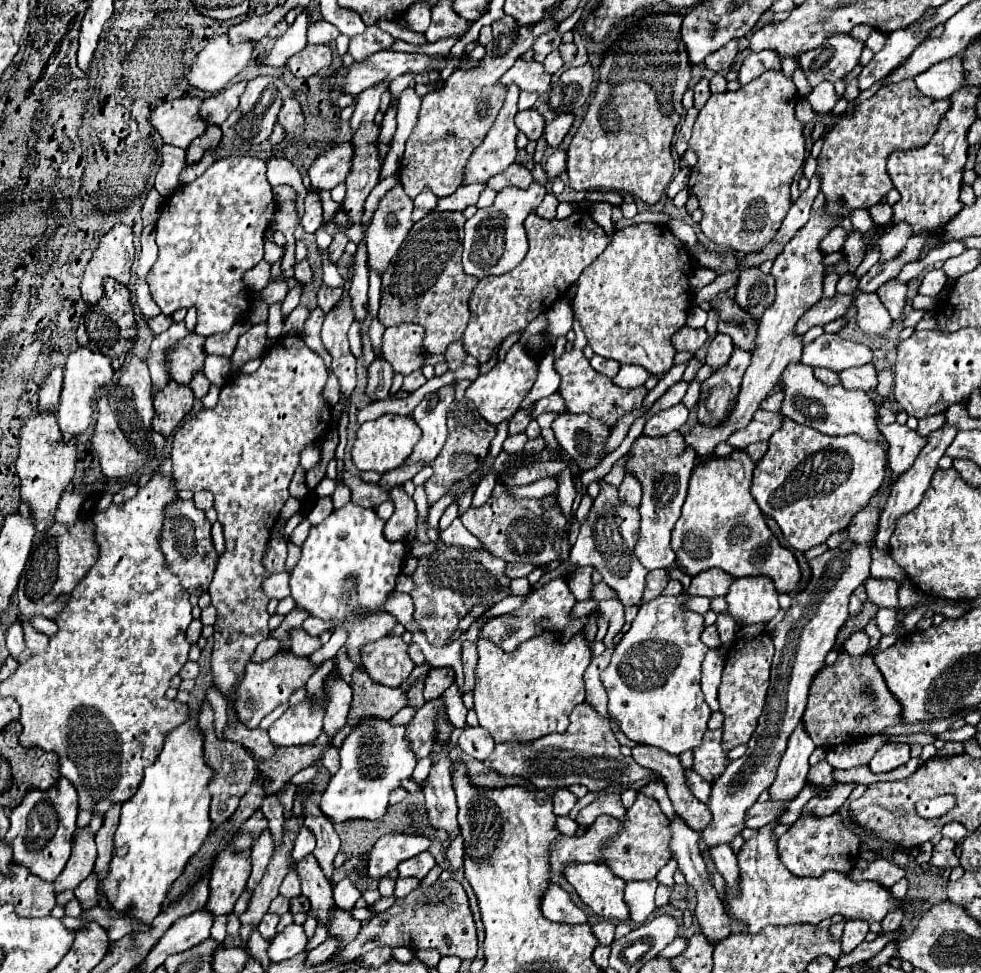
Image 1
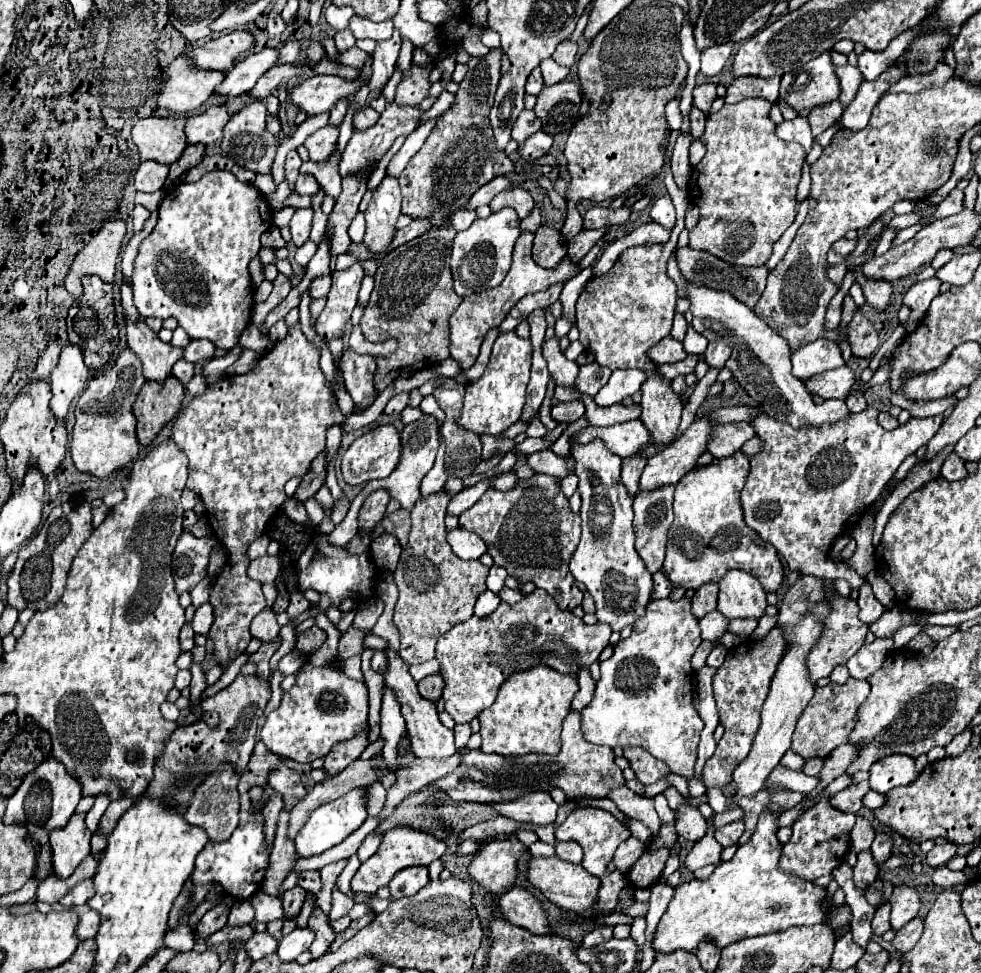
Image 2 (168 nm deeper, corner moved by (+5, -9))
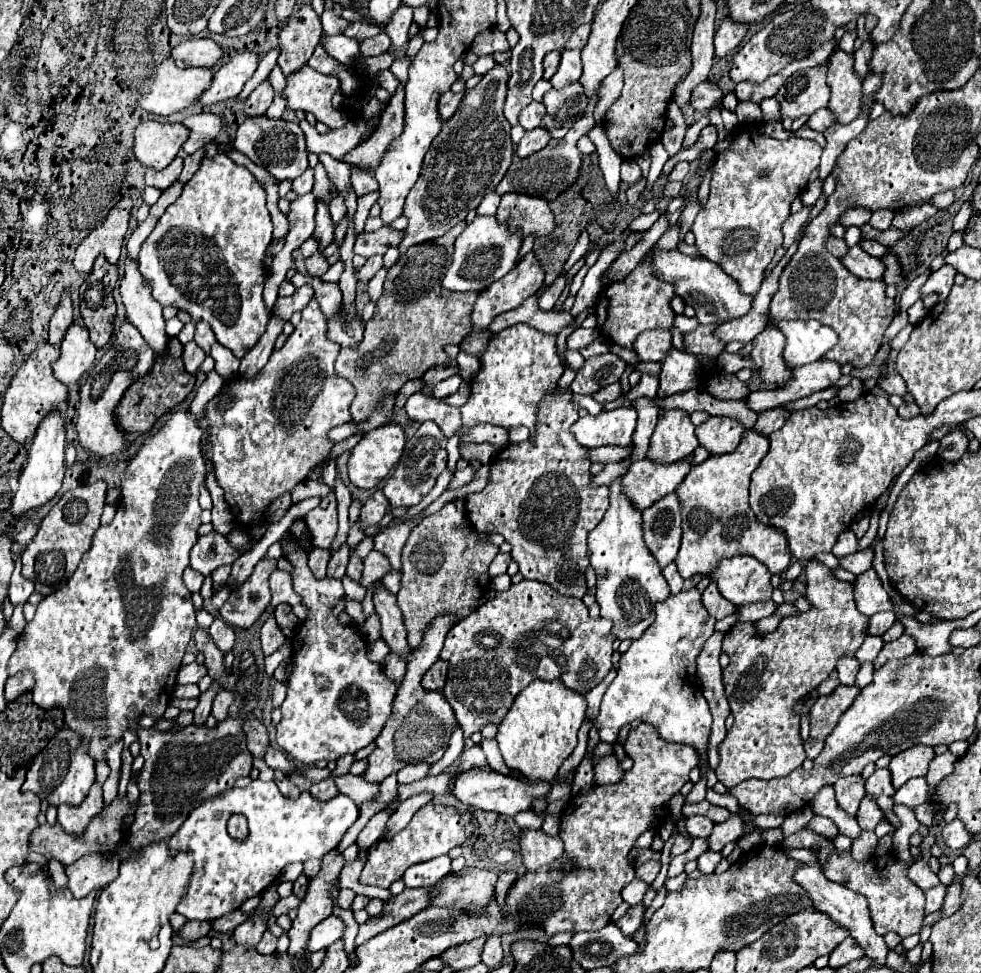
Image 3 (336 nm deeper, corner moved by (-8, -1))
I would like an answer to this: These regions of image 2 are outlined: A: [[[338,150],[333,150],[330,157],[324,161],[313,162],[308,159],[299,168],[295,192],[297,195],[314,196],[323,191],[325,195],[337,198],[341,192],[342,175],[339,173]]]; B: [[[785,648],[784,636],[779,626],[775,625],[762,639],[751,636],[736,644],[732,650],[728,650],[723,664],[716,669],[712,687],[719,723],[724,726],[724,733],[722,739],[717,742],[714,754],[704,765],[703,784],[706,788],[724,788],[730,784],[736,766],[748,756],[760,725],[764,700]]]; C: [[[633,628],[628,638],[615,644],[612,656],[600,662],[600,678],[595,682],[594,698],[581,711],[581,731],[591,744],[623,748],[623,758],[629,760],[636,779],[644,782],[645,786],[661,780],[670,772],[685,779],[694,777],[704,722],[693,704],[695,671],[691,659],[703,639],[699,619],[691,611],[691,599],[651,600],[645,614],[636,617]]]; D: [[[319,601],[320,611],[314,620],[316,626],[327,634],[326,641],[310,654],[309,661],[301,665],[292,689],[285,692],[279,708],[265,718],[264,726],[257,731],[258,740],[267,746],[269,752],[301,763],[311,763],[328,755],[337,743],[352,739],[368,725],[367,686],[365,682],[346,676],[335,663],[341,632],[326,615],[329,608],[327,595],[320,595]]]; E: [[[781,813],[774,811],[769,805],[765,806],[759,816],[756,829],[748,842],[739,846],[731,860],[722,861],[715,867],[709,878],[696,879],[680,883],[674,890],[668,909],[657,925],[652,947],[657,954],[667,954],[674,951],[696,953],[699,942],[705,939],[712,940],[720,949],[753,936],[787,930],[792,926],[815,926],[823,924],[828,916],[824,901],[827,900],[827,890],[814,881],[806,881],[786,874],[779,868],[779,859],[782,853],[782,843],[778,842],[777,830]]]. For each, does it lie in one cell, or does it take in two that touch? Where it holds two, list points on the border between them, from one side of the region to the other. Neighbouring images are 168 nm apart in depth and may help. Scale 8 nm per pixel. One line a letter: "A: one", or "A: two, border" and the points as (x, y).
A: two, border (299, 173), (309, 173), (317, 181), (321, 190)
B: one
C: two, border (623, 748), (627, 746), (643, 747), (651, 755), (660, 759), (671, 771)
D: two, border (309, 660), (318, 666), (331, 662), (334, 663)
E: one

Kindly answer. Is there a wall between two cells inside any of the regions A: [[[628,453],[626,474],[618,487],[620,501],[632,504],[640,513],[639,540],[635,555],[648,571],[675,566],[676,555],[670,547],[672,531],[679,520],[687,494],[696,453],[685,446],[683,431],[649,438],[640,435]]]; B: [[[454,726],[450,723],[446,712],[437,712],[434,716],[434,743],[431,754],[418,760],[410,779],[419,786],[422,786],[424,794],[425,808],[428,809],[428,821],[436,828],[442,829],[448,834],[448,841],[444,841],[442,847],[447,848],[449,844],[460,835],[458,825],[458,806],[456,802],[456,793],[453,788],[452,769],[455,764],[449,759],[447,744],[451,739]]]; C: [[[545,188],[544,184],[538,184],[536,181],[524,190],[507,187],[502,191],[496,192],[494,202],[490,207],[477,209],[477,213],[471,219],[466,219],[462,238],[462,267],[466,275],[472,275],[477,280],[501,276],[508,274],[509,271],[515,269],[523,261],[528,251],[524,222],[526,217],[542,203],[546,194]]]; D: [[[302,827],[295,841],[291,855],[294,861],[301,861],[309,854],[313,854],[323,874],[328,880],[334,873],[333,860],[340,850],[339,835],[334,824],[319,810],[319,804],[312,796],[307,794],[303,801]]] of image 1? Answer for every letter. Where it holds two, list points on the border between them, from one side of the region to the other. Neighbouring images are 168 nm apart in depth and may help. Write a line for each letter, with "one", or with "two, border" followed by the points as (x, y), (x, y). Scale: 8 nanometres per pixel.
A: two, border (626, 472), (630, 471), (639, 480), (641, 497), (638, 508)
B: two, border (430, 754), (432, 765), (422, 781), (422, 785)
C: one
D: two, border (302, 825), (314, 836), (315, 846), (312, 853)

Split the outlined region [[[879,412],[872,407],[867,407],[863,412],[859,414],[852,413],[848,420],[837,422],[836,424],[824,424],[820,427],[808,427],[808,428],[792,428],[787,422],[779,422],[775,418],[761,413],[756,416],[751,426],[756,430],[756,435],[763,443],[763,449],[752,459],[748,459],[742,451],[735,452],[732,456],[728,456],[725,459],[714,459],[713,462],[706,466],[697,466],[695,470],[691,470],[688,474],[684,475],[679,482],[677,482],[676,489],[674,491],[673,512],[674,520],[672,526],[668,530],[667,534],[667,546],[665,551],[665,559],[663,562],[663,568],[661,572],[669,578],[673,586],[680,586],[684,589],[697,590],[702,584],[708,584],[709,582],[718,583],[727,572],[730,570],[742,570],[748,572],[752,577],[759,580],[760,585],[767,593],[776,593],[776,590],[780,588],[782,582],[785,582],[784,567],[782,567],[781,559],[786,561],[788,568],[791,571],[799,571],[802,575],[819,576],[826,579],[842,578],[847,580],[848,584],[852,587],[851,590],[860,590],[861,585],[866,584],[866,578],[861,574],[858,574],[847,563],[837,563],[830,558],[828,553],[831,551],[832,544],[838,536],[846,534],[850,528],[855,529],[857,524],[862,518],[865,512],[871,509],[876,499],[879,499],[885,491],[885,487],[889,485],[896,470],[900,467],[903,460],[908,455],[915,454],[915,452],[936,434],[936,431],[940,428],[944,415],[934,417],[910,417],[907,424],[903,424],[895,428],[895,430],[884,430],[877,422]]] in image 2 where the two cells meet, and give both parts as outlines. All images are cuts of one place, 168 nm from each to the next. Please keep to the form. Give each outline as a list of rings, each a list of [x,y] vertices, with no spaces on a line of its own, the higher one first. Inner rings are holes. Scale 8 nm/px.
[[[867,407],[859,414],[852,413],[848,420],[820,427],[792,428],[787,422],[779,422],[764,413],[756,416],[751,423],[757,437],[762,440],[763,449],[749,459],[751,468],[741,491],[744,521],[765,543],[775,548],[791,571],[797,570],[802,575],[832,580],[842,578],[847,580],[851,590],[859,591],[861,585],[866,584],[866,578],[847,563],[837,563],[830,558],[828,553],[832,544],[838,536],[857,527],[862,515],[883,495],[885,487],[903,460],[930,441],[945,419],[942,414],[934,417],[910,417],[907,424],[888,431],[878,424],[878,416],[878,411]]]
[[[742,451],[735,452],[725,459],[714,459],[706,466],[697,466],[677,482],[674,491],[674,520],[667,534],[665,559],[661,572],[669,578],[673,586],[697,590],[702,584],[718,583],[730,570],[742,570],[759,580],[767,593],[776,593],[782,582],[785,582],[784,567],[781,557],[775,548],[765,543],[757,533],[749,528],[744,521],[744,511],[741,503],[741,491],[746,484],[750,472],[749,459]]]

